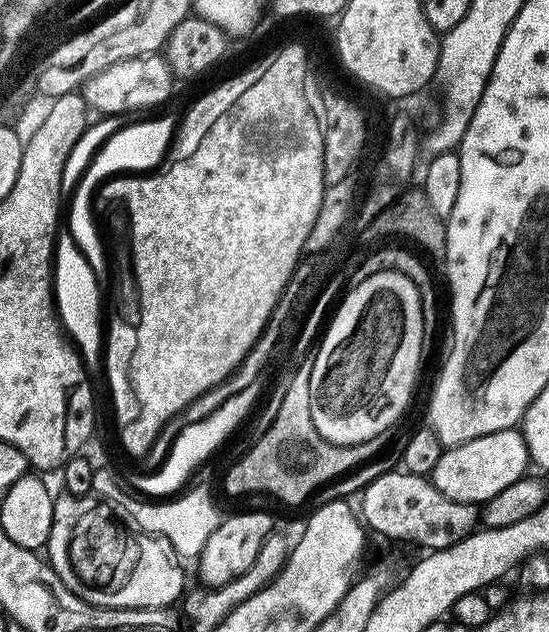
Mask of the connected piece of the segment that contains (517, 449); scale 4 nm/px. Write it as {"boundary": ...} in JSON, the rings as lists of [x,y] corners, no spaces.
{"boundary":[[[521,430],[497,431],[443,450],[440,461],[436,461],[434,466],[432,482],[444,497],[452,501],[481,505],[523,478],[527,474],[526,466],[531,466],[531,463],[526,436]]]}

